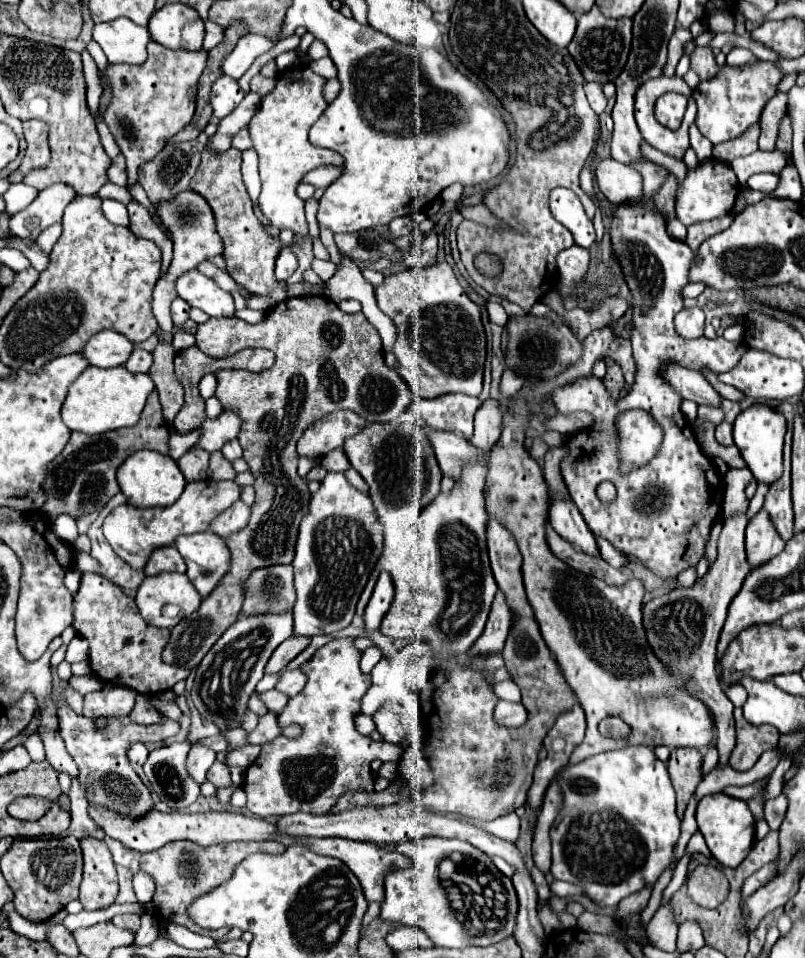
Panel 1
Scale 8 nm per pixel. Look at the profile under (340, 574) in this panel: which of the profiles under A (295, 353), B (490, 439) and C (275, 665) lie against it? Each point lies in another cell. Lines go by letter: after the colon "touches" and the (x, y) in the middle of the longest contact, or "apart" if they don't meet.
A: touches (298, 529)
B: touches (382, 537)
C: touches (302, 635)

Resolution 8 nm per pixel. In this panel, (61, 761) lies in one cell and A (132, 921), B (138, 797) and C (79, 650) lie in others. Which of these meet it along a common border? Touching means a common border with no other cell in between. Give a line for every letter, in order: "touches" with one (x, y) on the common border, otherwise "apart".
A: apart
B: touches (69, 753)
C: apart

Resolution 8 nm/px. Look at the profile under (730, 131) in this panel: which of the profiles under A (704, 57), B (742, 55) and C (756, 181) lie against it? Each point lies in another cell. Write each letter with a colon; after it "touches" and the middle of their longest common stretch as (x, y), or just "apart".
A: touches (713, 77)
B: touches (741, 65)
C: apart

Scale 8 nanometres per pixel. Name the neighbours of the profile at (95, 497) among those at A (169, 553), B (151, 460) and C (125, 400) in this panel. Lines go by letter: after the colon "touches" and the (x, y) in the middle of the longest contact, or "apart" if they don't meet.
A: apart
B: touches (133, 453)
C: touches (118, 428)

